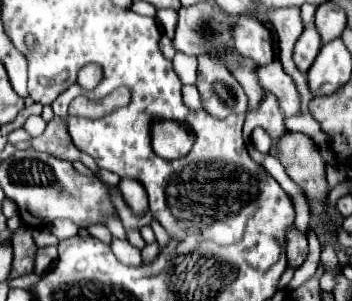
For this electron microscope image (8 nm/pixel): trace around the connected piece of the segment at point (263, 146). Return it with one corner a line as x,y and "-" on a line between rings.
256,127
256,129
252,131
252,145
254,145
260,153
268,153
268,149
270,149
270,143
268,143
268,133
266,133
264,129

